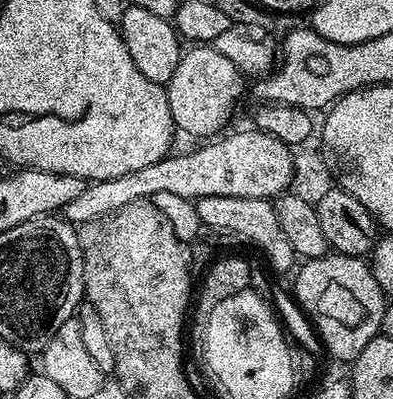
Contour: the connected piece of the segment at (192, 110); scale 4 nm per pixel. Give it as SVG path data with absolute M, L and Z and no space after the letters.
M200 43L189 49L192 50L189 53L187 50L181 56L178 71L174 71L166 86L170 115L173 126L179 132L181 129L192 137L208 139L219 134L219 129L231 119L236 109L236 100L240 97L242 74L234 63L219 54L211 44Z

